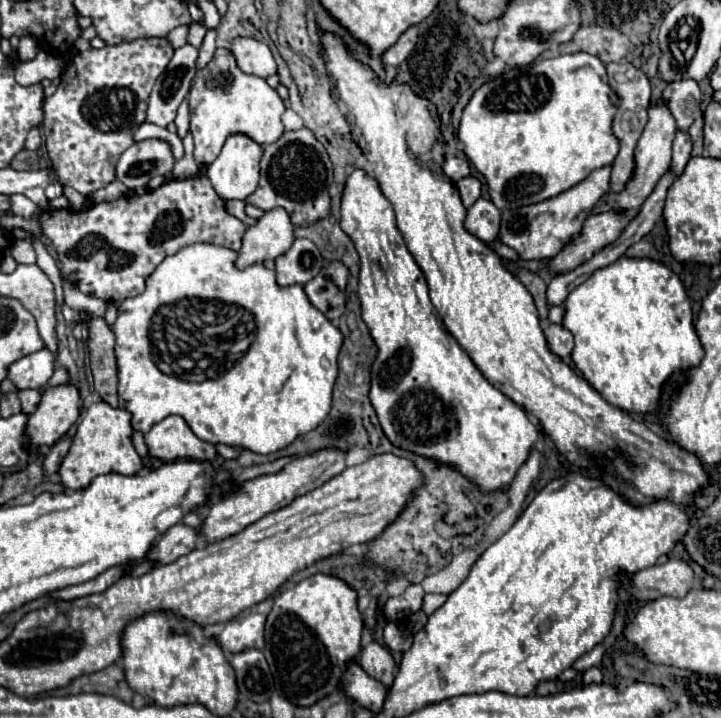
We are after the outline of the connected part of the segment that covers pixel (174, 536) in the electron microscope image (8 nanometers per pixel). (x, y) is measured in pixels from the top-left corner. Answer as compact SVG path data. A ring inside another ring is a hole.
M177 523L175 527L167 529L161 535L161 539L157 541L157 547L149 553L149 557L155 559L157 565L173 563L181 555L187 555L187 553L191 553L195 549L197 537L199 537L197 529L193 529L193 527L185 525L185 523Z

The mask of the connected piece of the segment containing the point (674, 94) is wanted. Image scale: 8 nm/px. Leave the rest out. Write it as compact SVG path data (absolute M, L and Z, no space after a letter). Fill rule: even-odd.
M679 81L669 83L663 91L663 101L667 103L671 115L677 121L677 129L689 129L693 123L693 115L697 113L697 107L701 103L699 85L691 81Z

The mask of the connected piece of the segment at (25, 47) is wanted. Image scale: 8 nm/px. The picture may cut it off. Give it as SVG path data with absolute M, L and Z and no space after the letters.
M27 35L27 37L21 37L19 41L19 59L21 61L33 61L37 57L37 51L39 51L39 45L37 45L37 39Z

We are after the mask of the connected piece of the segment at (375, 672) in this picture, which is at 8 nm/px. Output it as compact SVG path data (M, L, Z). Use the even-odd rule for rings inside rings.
M371 641L367 643L361 653L359 653L359 665L363 667L363 671L381 681L383 685L391 685L393 683L393 667L395 667L395 661L389 653L389 649L385 649L383 645L379 645L377 641Z

